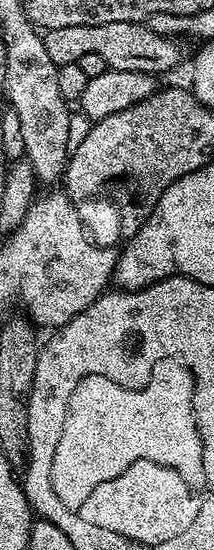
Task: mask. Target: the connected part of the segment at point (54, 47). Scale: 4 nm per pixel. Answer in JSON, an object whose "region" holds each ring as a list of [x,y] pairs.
{"region":[[[111,21],[107,25],[63,25],[63,29],[48,29],[44,32],[48,56],[58,65],[77,63],[79,57],[96,53],[103,57],[106,68],[111,71],[134,71],[154,77],[160,71],[169,71],[181,59],[181,47],[176,38],[161,35],[144,22]]]}

